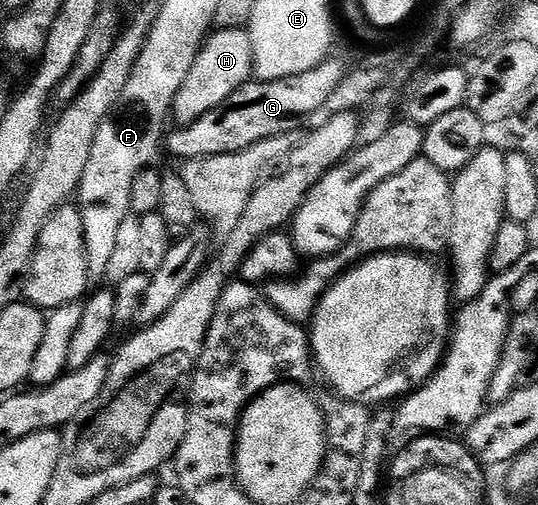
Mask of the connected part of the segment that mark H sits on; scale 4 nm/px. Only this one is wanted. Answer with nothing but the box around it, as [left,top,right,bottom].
[174,27,252,125]

